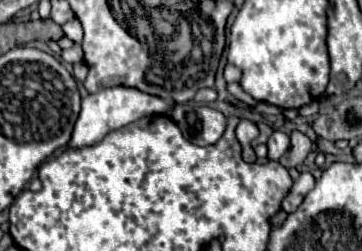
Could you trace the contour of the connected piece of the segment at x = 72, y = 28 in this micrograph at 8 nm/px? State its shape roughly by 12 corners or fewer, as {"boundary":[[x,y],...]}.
{"boundary":[[78,20],[66,22],[64,34],[76,44],[82,42],[82,26]]}

